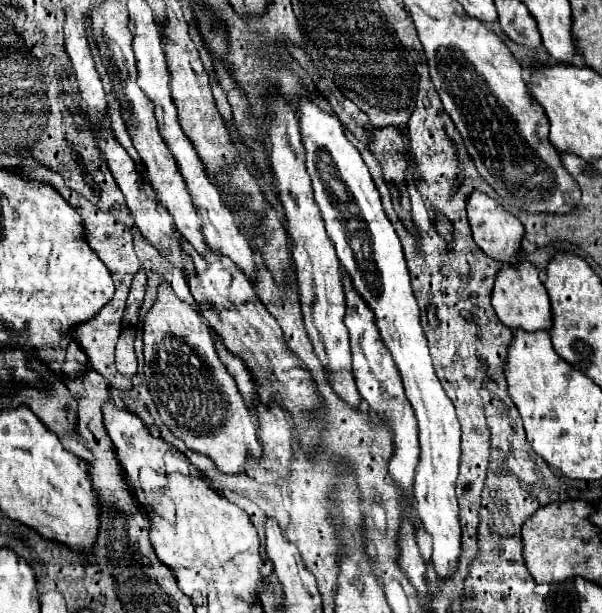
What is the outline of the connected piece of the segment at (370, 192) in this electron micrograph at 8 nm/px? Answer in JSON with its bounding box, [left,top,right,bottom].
[298,96,462,582]

